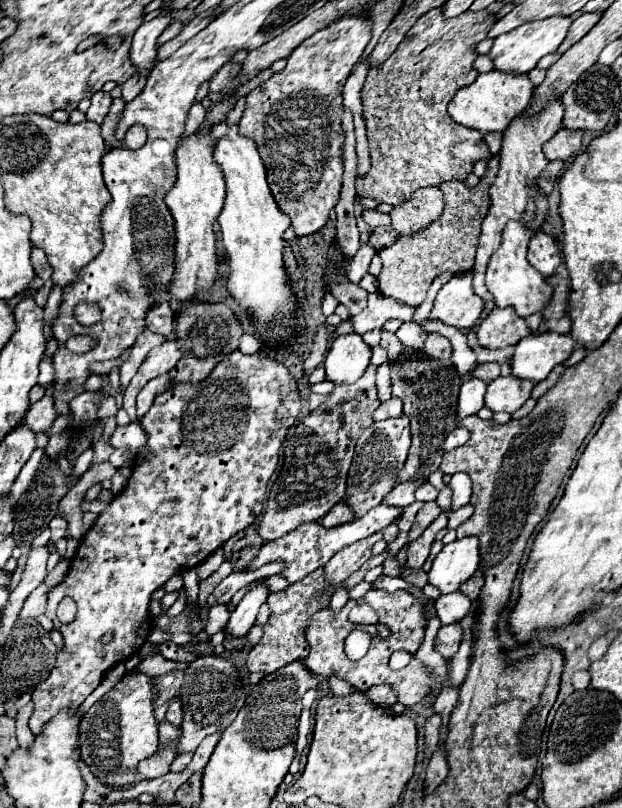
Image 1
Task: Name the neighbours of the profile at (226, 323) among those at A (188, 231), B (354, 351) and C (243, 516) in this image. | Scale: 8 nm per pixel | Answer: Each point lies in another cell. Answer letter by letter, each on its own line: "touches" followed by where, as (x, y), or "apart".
A: touches (182, 301)
B: apart
C: touches (208, 373)

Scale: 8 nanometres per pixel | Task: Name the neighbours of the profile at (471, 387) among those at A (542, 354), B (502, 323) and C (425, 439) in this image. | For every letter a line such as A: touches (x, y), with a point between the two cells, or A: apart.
A: apart
B: apart
C: touches (457, 401)

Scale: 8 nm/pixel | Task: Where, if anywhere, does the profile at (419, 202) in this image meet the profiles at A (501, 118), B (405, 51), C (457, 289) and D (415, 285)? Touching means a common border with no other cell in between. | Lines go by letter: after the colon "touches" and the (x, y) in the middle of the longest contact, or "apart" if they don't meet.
A: apart
B: touches (414, 193)
C: apart
D: touches (434, 221)

